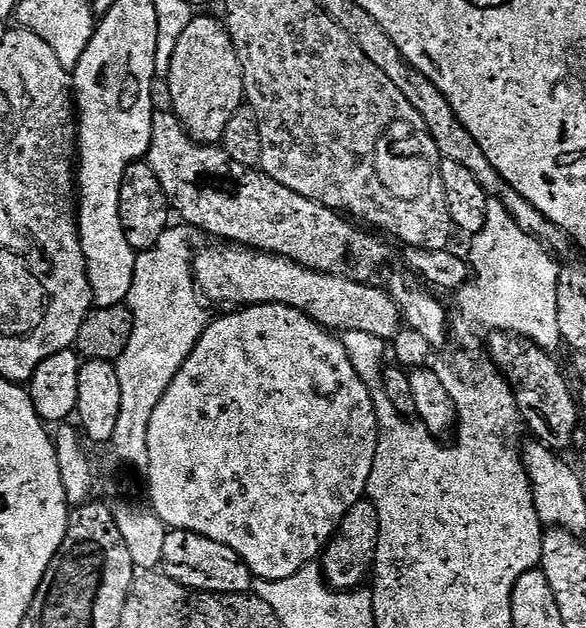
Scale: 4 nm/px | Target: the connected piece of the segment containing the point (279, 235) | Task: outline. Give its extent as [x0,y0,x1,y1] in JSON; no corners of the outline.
[144,111,390,285]

